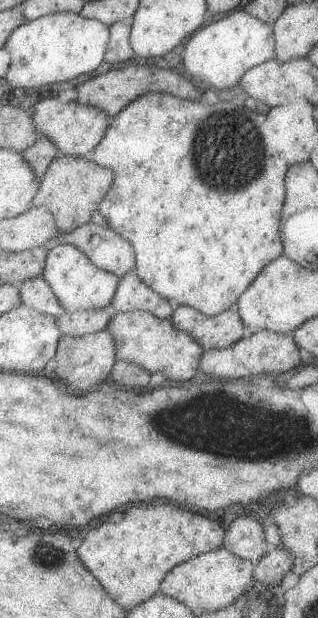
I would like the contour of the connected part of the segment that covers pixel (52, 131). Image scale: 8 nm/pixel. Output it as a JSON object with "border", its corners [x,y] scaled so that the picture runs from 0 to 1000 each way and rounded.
{"border":[[[173,157],[135,160],[113,168],[101,188],[126,217],[170,227],[192,251],[211,252],[286,252],[346,206],[346,188],[330,178],[305,172],[248,168],[242,162],[204,167]]]}

